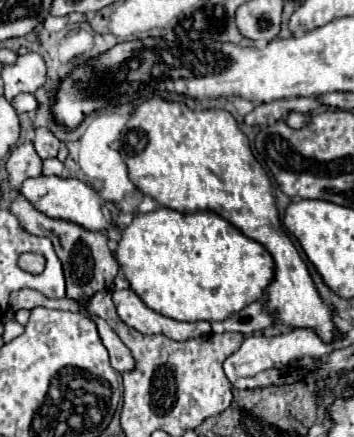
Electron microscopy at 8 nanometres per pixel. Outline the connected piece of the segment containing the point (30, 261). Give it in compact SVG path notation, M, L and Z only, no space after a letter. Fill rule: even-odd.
M24 252L24 254L20 256L20 268L26 270L26 272L30 272L30 274L40 274L40 272L44 270L44 264L46 264L46 260L44 260L44 256L40 256L40 254Z

